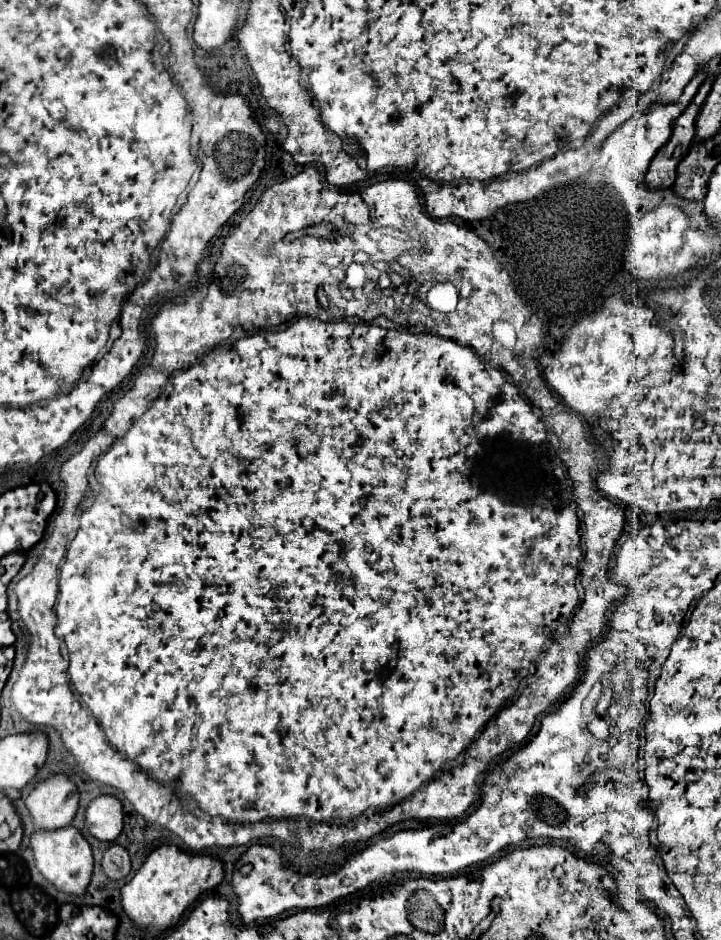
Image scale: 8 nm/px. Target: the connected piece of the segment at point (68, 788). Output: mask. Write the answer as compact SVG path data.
M64 775L48 777L28 795L26 807L36 831L68 827L78 809L78 789Z

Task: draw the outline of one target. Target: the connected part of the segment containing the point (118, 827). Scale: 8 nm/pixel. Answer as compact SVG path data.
M100 795L86 809L86 829L100 841L114 841L122 831L122 803L112 795Z

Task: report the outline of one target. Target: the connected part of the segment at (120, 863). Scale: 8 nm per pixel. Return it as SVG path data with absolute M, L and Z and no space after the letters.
M112 845L110 849L106 849L102 857L102 871L114 881L124 879L130 873L128 851L122 845Z

